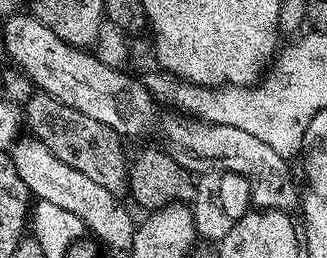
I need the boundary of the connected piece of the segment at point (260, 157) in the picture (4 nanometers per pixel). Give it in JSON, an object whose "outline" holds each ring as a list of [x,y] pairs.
{"outline":[[[244,129],[227,130],[227,148],[213,148],[213,171],[224,175],[240,174],[251,185],[251,202],[263,210],[291,210],[300,205],[301,186],[291,175],[288,159],[278,155],[262,140],[257,140]]]}

